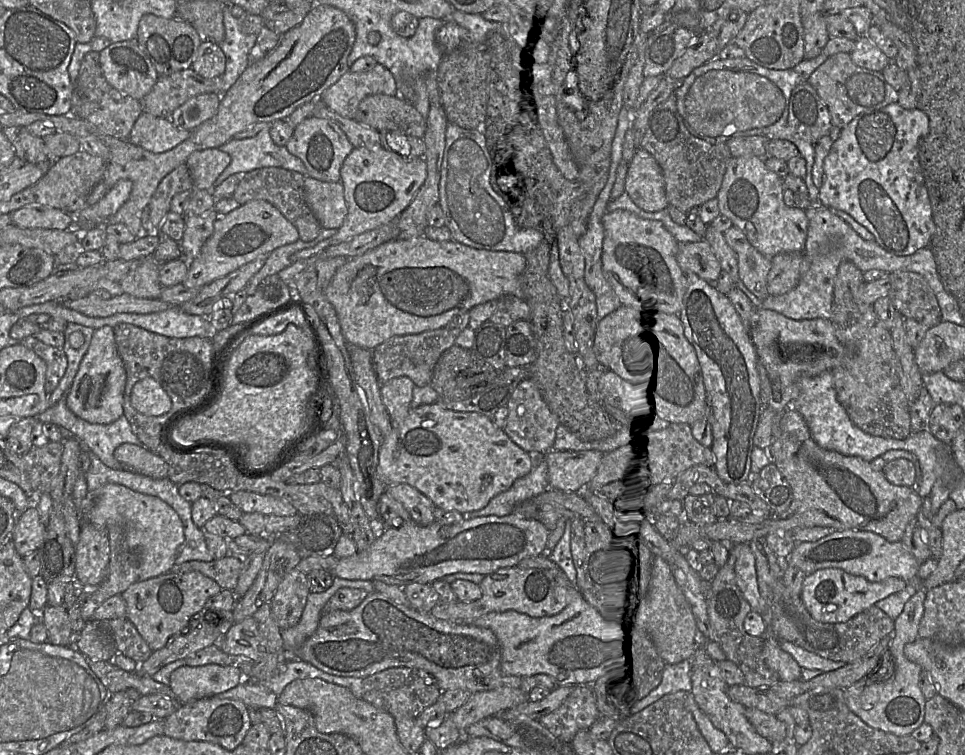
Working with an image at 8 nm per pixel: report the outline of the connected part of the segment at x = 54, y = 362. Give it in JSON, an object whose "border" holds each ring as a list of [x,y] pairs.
{"border":[[[34,335],[20,341],[22,345],[35,352],[46,363],[45,390],[53,392],[64,376],[68,361],[62,348],[47,345]]]}

